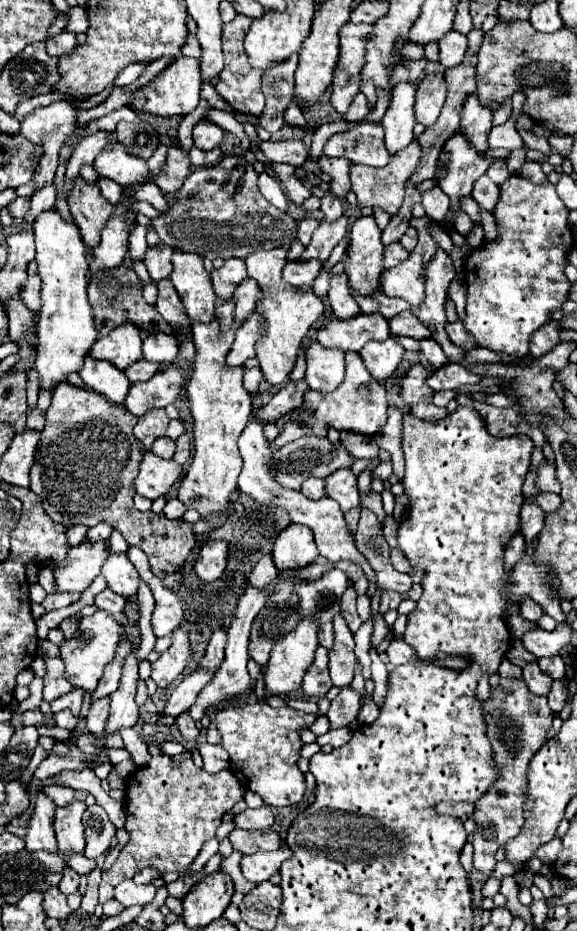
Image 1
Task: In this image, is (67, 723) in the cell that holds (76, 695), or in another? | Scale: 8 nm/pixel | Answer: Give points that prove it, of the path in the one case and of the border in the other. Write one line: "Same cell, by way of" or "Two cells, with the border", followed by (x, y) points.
Two cells, with the border (55, 714), (63, 710), (70, 710), (78, 718)

